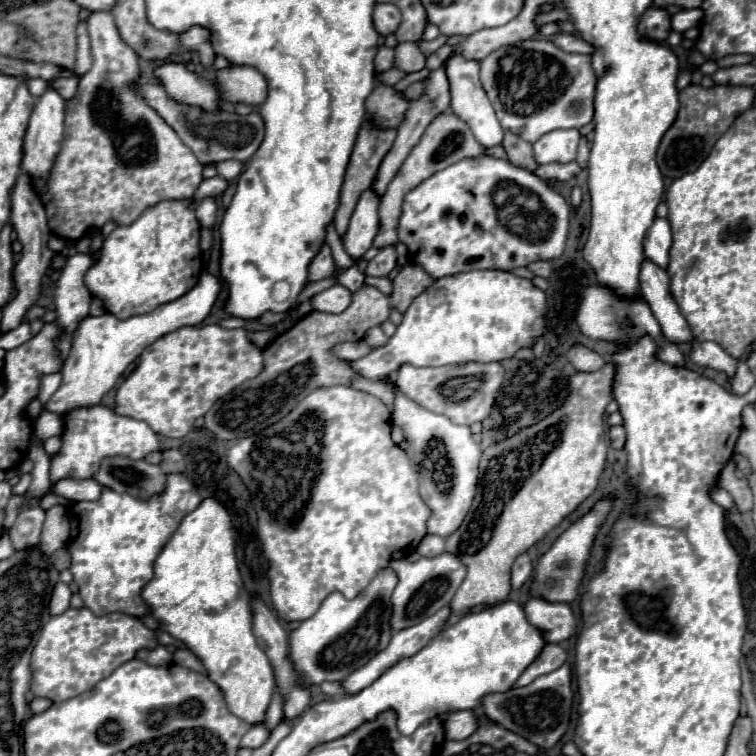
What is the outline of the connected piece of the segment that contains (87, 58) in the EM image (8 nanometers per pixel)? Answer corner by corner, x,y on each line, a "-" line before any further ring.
80,22
78,24
78,54
76,54
76,66
74,72
76,76
84,76
92,66
92,56
90,56
90,38
88,38
88,30
86,24

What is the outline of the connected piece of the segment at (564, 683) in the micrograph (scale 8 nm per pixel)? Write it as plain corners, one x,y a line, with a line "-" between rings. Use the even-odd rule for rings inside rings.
564,664
558,670
538,676
528,686
508,688
506,692
486,694
480,702
484,714
498,726
512,730
526,740
534,742
538,748
552,748
568,728
570,708
572,708
572,688
570,688
570,666

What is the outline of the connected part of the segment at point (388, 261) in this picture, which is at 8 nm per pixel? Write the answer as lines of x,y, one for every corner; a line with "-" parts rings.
386,246
382,248
366,268
368,276
388,276
396,268
396,246

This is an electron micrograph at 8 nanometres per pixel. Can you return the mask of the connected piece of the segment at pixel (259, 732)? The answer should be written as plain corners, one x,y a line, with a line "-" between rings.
262,724
262,726
254,726
254,728
250,728
246,734
244,734
244,738
242,738
242,748
260,748
266,740
268,740
268,736
270,736
270,730

